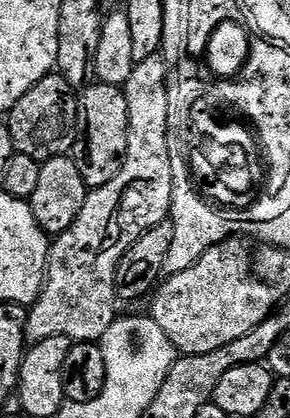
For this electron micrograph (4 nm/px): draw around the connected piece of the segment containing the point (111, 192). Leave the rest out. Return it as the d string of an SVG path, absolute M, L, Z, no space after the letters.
M158 53L147 59L138 60L133 73L129 73L129 81L123 84L122 89L125 93L125 101L129 105L129 149L123 158L121 173L117 173L117 177L113 177L113 181L109 181L109 185L101 185L88 190L85 205L81 205L81 213L77 213L77 221L73 221L73 225L69 225L69 229L65 229L65 233L54 236L51 252L47 255L47 278L43 280L43 292L39 294L39 299L31 304L27 312L25 339L28 344L45 341L45 337L69 337L76 343L94 343L102 340L105 329L109 329L109 325L113 325L117 318L117 312L115 312L115 303L117 304L115 278L121 257L125 257L125 253L133 245L133 241L137 241L137 237L141 237L141 233L153 229L153 225L168 222L169 216L172 214L173 170L169 159L169 89L167 88L167 66L162 54Z

